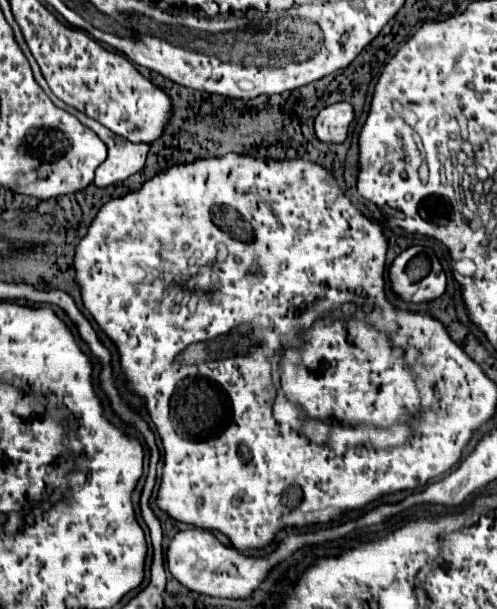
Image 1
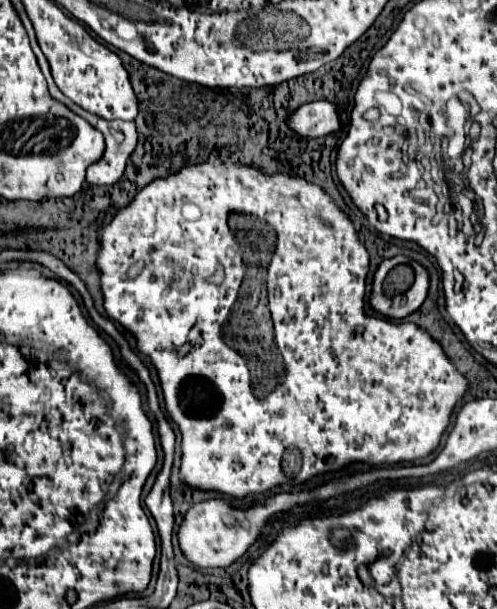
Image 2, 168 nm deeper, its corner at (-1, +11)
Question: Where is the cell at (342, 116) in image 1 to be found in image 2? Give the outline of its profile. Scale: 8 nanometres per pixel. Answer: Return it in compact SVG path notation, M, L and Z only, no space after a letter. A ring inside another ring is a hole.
M311 101L301 105L291 117L289 127L303 137L325 137L339 129L337 105L331 101Z

